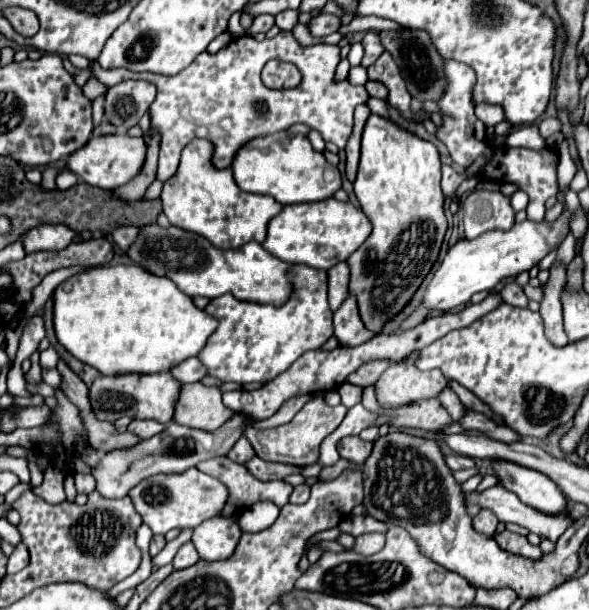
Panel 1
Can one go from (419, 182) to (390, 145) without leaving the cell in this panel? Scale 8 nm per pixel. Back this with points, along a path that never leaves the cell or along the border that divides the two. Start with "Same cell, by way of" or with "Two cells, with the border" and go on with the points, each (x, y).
Same cell, by way of (409, 169)

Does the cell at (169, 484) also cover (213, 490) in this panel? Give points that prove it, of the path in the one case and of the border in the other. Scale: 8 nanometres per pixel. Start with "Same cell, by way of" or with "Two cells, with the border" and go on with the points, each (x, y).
Same cell, by way of (212, 492)

